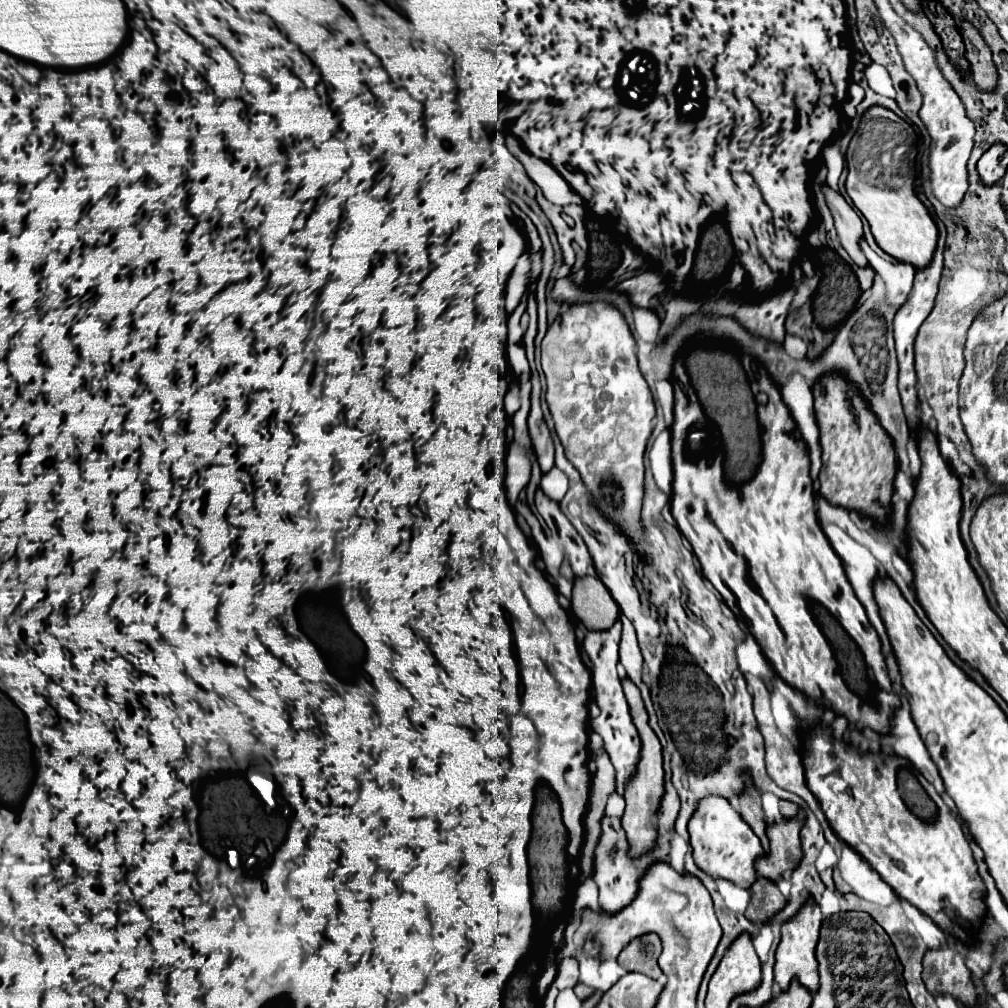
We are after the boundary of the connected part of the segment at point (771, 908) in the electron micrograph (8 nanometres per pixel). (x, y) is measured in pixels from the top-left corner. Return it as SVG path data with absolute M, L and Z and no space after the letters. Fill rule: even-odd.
M758 878L750 888L750 906L744 916L750 922L768 922L786 906L786 902L788 900L780 894L776 884L766 878Z

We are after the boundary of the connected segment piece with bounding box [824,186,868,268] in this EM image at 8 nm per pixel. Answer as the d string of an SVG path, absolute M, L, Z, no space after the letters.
M824 186L824 196L826 196L828 208L832 210L832 216L834 216L834 224L838 230L838 242L850 254L850 258L856 266L866 268L868 260L866 260L864 252L860 250L860 240L862 240L860 216L854 212L854 208L850 204L846 204L846 200L840 196L840 192L832 190L830 186Z

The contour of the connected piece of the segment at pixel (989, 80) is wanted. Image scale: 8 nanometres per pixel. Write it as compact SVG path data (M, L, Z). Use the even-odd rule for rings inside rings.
M966 20L960 22L958 24L958 32L962 34L962 40L966 44L966 60L970 62L970 70L972 70L974 82L982 90L990 92L996 86L996 80L998 80L990 48L986 46L986 42L980 36L980 32L970 22L966 22Z

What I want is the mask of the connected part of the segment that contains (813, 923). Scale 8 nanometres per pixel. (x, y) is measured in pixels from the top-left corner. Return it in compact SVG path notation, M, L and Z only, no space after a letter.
M808 900L790 922L782 924L782 940L776 950L776 966L774 966L774 980L780 986L780 990L786 992L792 980L806 986L810 992L818 990L818 960L814 956L814 948L818 944L818 932L820 932L822 920L824 916L818 904L814 900Z

